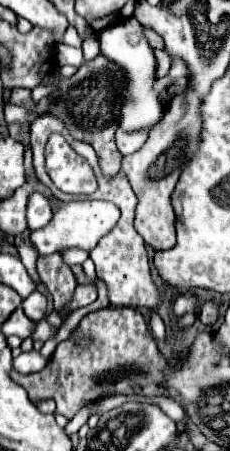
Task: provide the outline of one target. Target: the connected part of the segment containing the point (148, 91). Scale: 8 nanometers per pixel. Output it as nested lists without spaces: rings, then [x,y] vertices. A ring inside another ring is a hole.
[[[124,18],[124,22],[116,22],[114,26],[108,26],[98,34],[100,38],[100,50],[106,58],[116,62],[122,72],[126,72],[126,98],[122,102],[122,118],[120,118],[120,128],[126,132],[134,130],[152,130],[164,116],[164,108],[158,102],[156,92],[152,90],[154,80],[156,80],[156,60],[152,54],[152,48],[148,40],[142,34],[140,22],[136,18]]]

